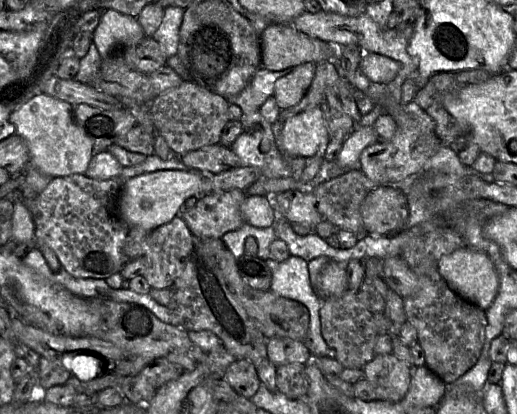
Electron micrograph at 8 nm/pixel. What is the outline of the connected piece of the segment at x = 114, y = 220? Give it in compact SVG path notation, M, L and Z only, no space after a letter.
M74 174L65 177L55 177L50 180L42 193L27 201L27 208L30 211L35 225L35 242L40 245L47 245L55 253L63 270L77 278L106 279L107 277L120 273L121 269L130 261L124 253L124 243L129 234L130 226L118 214L118 201L125 180L120 176L108 180L95 180L85 174Z

